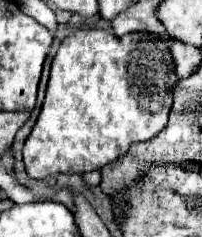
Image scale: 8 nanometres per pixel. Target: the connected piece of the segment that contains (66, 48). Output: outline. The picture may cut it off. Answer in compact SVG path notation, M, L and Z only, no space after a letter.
M77 29L65 37L51 63L47 95L37 123L23 147L27 175L43 179L53 173L85 173L121 157L131 143L149 141L167 125L173 103L177 75L173 55L169 53L171 37L151 33L129 33L123 37L103 29Z

